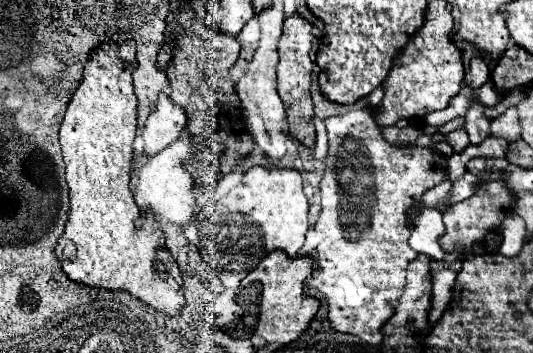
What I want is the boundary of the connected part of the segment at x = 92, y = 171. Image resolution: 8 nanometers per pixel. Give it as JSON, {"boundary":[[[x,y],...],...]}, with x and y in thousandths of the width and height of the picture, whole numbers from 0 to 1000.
{"boundary":[[[188,127],[180,150],[173,150],[173,161],[165,167],[165,184],[158,195],[158,229],[150,235],[128,297],[113,360],[113,411],[124,462],[124,513],[131,530],[131,615],[101,717],[131,796],[203,824],[240,824],[278,870],[326,898],[330,887],[319,887],[315,875],[315,841],[330,841],[330,813],[341,807],[334,745],[308,700],[308,660],[300,654],[285,609],[274,615],[266,643],[251,637],[251,626],[263,615],[263,592],[255,586],[248,541],[240,530],[248,399],[255,377],[255,269],[244,218],[251,184],[251,127]]]}

